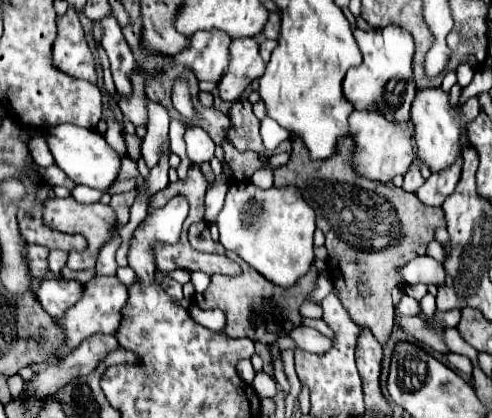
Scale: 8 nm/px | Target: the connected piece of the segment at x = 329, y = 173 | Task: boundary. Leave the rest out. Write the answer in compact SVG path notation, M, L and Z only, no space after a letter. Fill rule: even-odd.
M292 137L292 157L286 165L274 169L274 187L294 185L300 189L304 201L316 211L316 227L326 235L328 249L328 273L330 281L340 295L340 303L352 319L366 325L374 337L384 345L394 325L394 305L390 291L400 285L396 267L410 259L424 255L426 245L434 239L434 229L444 225L444 211L428 207L416 199L414 193L406 193L394 183L368 181L356 175L350 167L350 145L348 137L338 141L336 153L328 159L312 161L304 141ZM358 279L368 283L370 295L358 295Z

